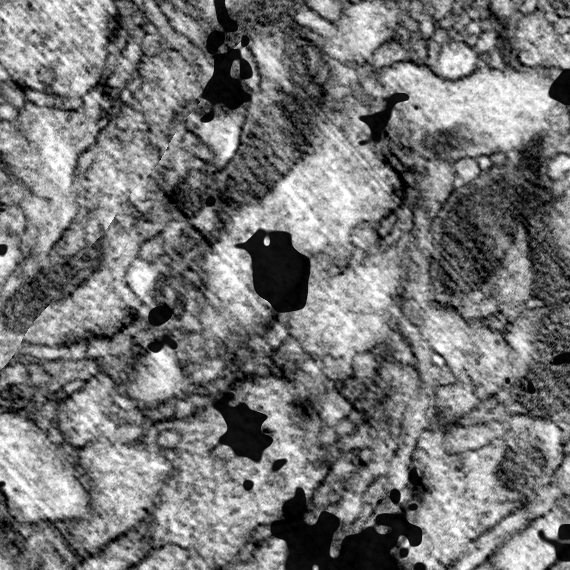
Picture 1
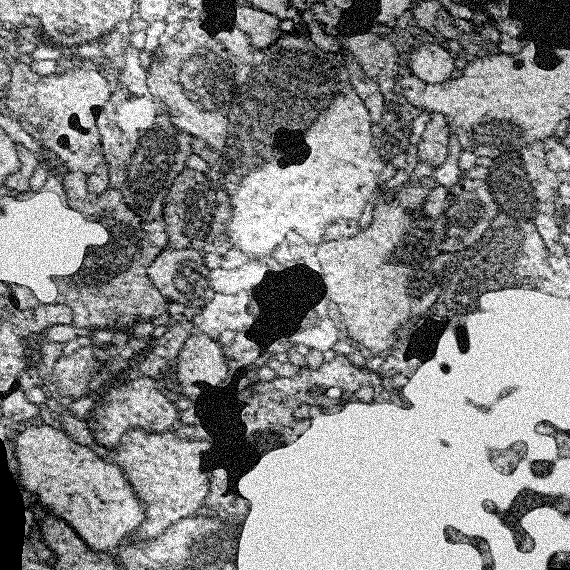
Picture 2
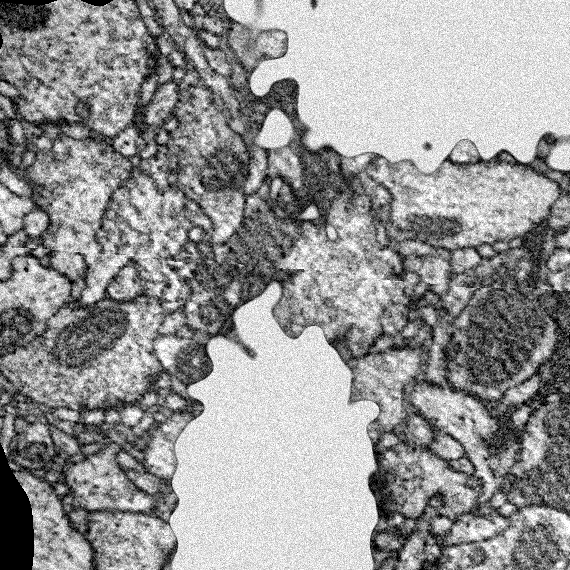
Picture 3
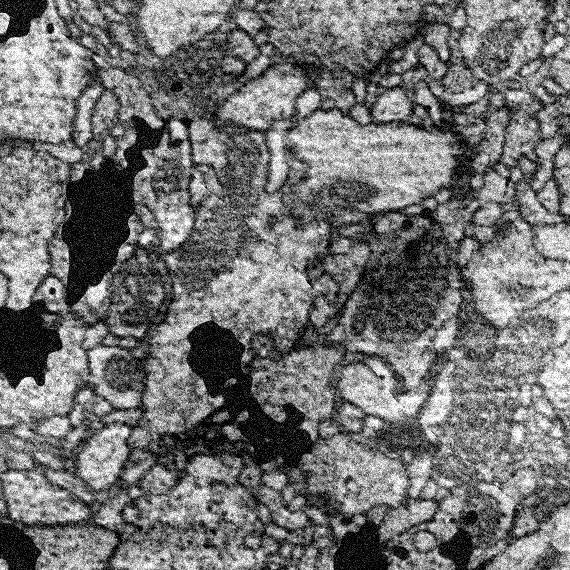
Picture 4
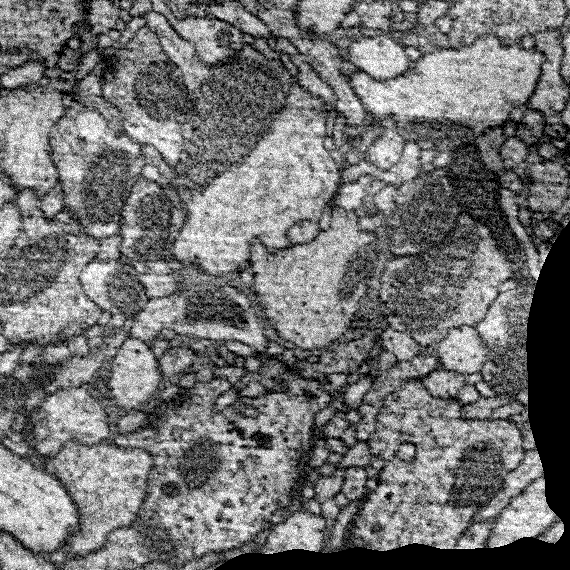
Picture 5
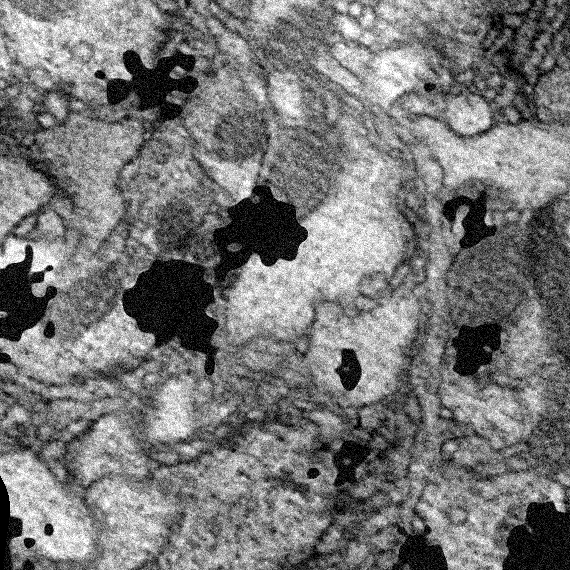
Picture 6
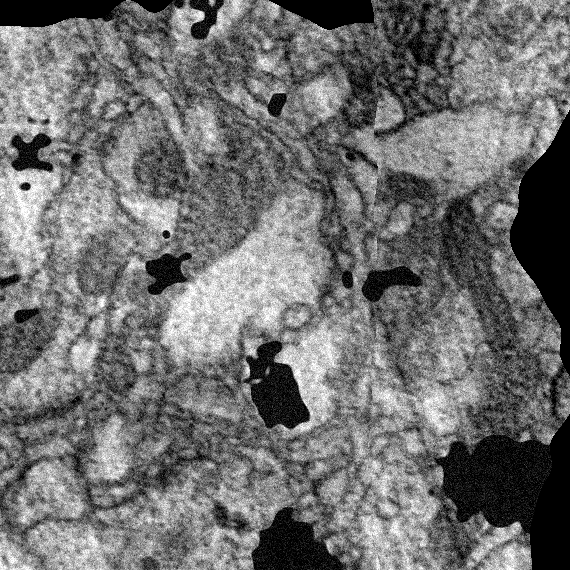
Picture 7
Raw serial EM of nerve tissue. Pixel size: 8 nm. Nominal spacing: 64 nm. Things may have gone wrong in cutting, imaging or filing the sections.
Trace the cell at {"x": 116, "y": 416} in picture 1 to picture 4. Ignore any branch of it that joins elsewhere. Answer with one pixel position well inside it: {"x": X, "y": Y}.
{"x": 32, "y": 501}

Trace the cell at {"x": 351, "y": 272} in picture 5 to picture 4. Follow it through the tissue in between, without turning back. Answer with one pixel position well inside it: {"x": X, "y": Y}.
{"x": 286, "y": 396}

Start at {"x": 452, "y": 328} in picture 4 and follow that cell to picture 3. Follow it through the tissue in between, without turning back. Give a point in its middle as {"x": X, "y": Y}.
{"x": 521, "y": 395}

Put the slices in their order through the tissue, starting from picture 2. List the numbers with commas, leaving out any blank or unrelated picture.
2, 5, 7, 6, 1, 3, 4

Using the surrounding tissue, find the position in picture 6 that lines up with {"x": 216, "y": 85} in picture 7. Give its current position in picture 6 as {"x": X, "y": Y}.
{"x": 302, "y": 49}

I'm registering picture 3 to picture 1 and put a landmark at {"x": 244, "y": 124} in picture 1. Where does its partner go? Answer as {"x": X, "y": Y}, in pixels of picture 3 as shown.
{"x": 250, "y": 198}

